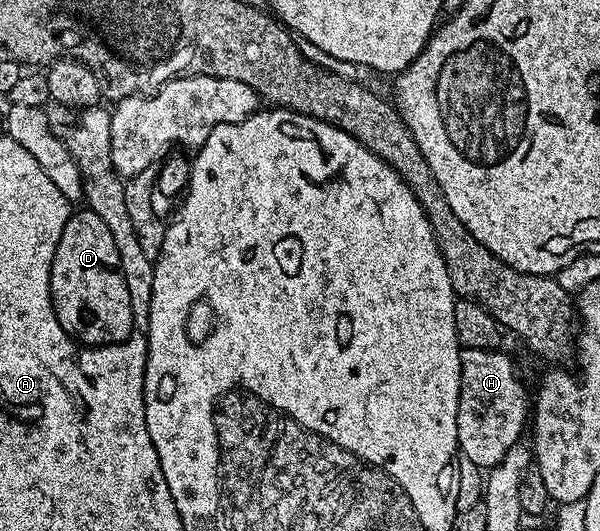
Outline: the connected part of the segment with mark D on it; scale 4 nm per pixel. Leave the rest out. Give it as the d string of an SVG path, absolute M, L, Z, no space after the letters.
M88 207L70 212L67 227L63 227L63 239L59 239L59 247L55 251L55 259L51 263L51 299L55 307L55 315L70 337L82 346L118 345L126 341L135 331L131 315L131 299L127 295L127 283L123 283L119 251L107 229L107 224Z

